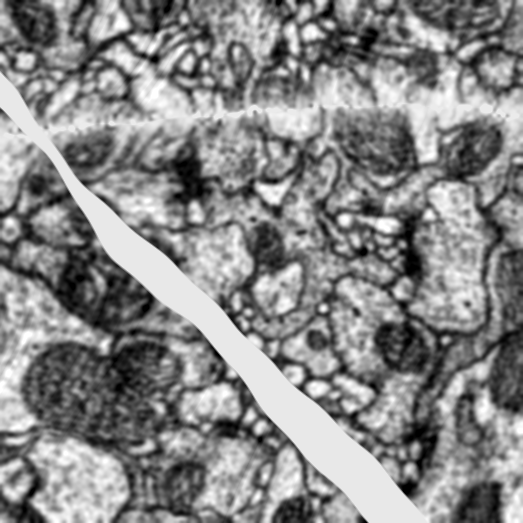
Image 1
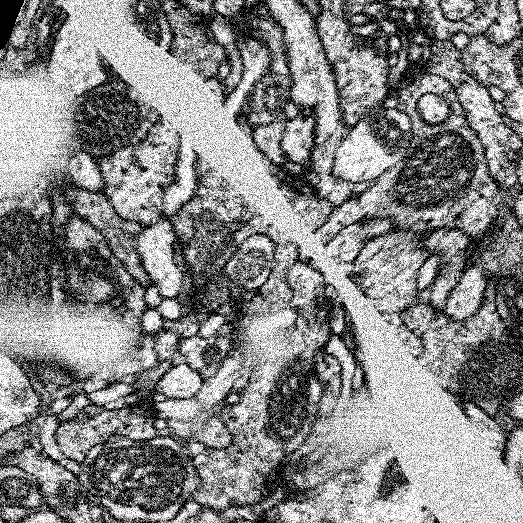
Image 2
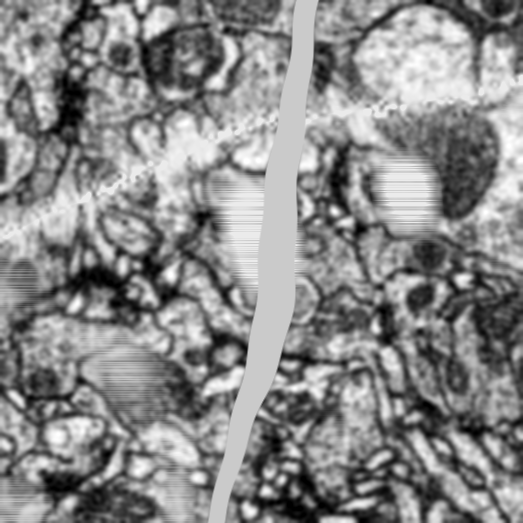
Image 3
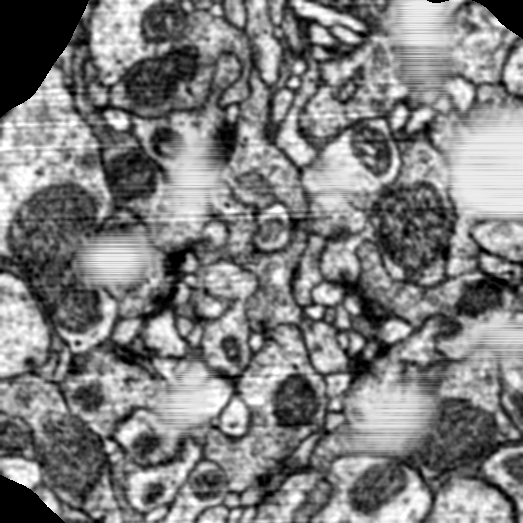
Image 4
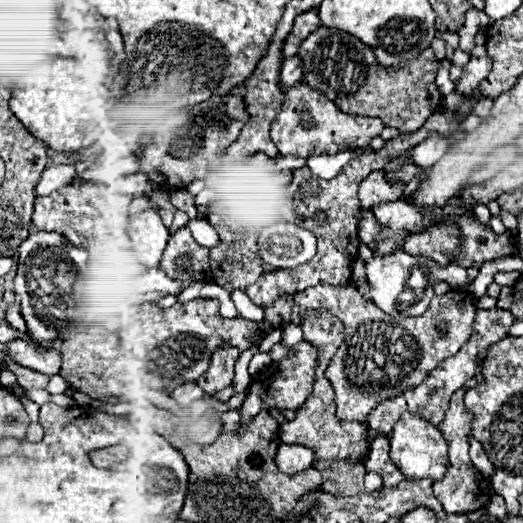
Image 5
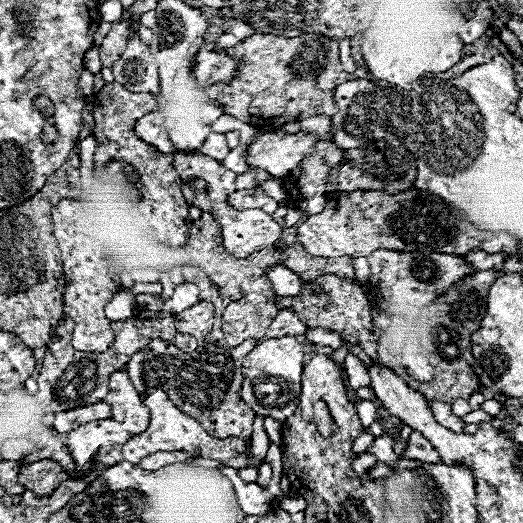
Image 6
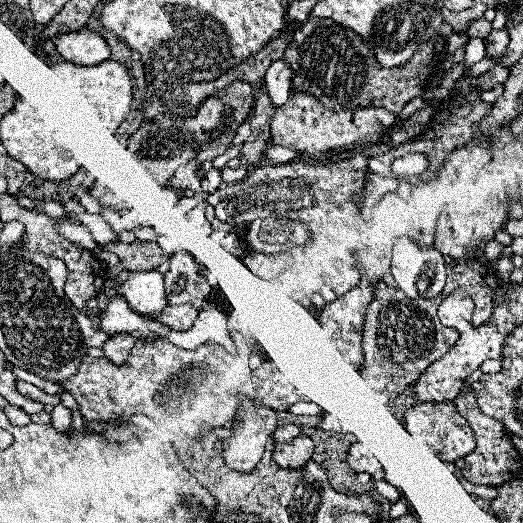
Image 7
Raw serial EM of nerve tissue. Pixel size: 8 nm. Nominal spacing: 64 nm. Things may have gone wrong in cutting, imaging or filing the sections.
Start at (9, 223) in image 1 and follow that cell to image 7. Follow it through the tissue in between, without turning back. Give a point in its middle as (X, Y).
(278, 83)

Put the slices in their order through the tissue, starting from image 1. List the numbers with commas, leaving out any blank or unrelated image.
1, 6, 4, 3, 5, 2, 7

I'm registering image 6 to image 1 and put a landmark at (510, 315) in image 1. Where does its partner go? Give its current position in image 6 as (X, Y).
(28, 216)

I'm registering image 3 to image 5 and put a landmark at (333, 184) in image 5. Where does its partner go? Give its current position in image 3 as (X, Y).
(359, 334)

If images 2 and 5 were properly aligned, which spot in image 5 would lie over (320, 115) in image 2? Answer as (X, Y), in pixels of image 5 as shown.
(409, 225)

